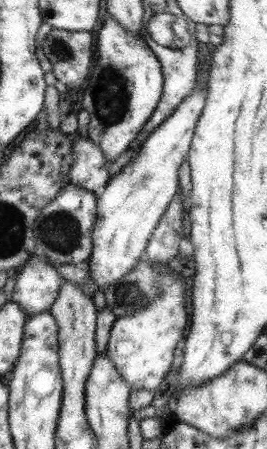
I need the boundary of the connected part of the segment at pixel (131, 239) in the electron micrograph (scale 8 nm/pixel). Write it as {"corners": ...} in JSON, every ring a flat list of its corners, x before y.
{"corners":[[207,87,194,88,162,124,156,126,140,145,138,152,124,168,110,177,96,195,96,213,92,225,92,249,88,257,88,272,93,283,103,293,109,285,128,274,144,255,155,226,166,211,170,200,179,191,178,167,188,155,194,125,202,112]]}

